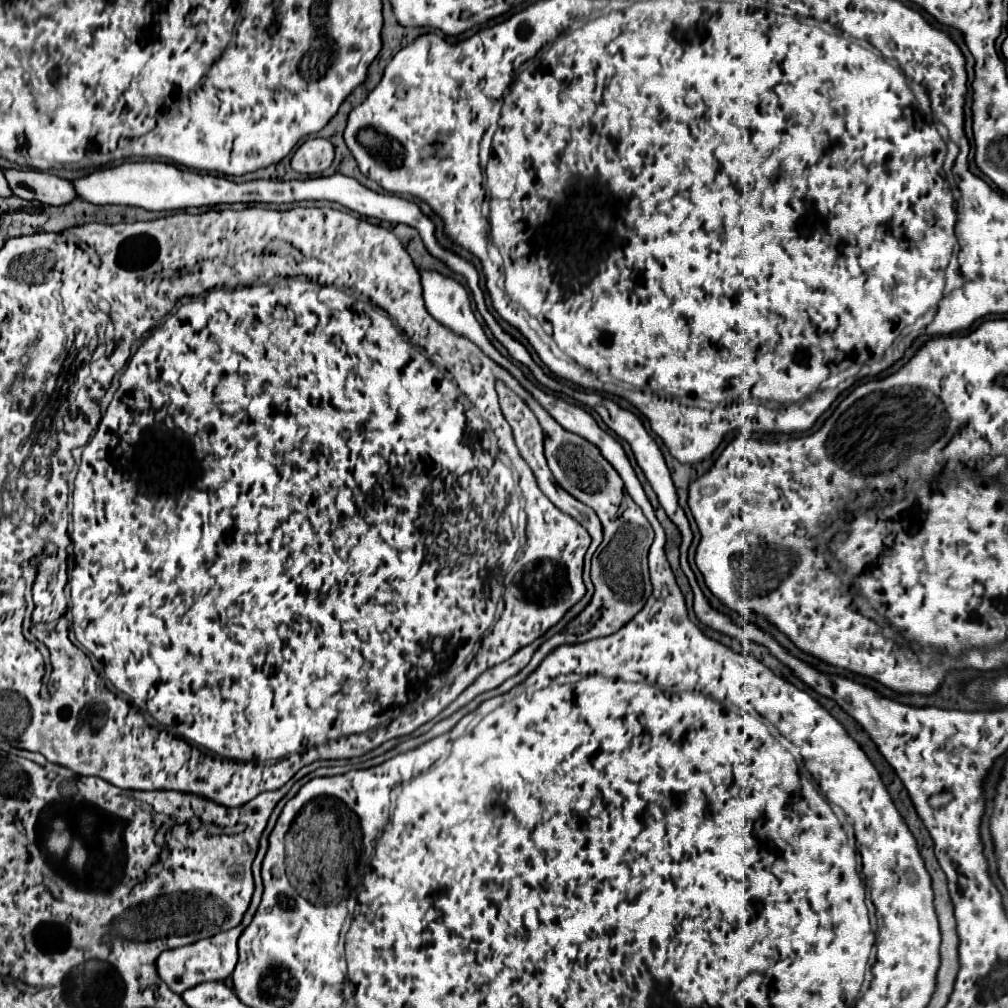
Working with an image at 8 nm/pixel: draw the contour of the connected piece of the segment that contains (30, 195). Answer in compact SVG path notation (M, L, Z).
M2 169L12 195L26 199L26 201L40 201L42 205L64 205L72 199L76 199L76 193L72 189L72 183L66 179L60 179L52 173L44 171L32 171L32 169Z

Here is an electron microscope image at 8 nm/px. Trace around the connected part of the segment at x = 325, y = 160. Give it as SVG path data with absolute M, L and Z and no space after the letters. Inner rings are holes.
M308 139L292 155L290 167L302 175L314 175L328 169L332 165L332 159L334 159L334 147L330 141Z

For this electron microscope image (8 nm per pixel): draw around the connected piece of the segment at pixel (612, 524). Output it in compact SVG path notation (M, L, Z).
M540 405L540 425L544 429L544 451L546 451L548 467L554 475L554 479L558 481L558 485L562 489L566 489L578 501L588 501L588 507L592 507L596 511L596 515L600 517L602 527L604 527L604 541L592 559L592 565L600 565L600 569L596 569L596 581L592 581L592 583L596 585L594 597L604 597L604 637L606 637L606 635L616 633L624 623L628 623L644 607L646 599L652 593L646 557L648 557L648 549L654 541L654 531L652 531L648 519L644 517L642 509L624 491L624 483L620 481L620 475L612 469L612 465L608 465L608 461L602 457L600 449L596 445L592 445L584 437L560 427L556 423L556 419L550 417L550 413L542 405Z

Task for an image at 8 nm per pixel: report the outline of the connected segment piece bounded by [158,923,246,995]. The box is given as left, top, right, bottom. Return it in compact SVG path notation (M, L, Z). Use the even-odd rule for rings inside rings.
M246 923L234 927L232 931L224 931L218 933L210 939L202 939L196 941L192 945L186 947L178 947L178 949L168 949L158 957L158 973L160 977L166 981L166 985L174 991L174 993L184 993L186 989L192 989L204 981L224 981L232 975L236 961L238 961L238 937L242 935L242 931L246 929Z

